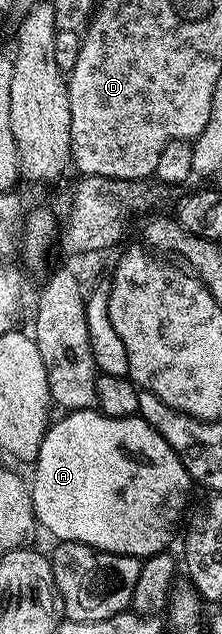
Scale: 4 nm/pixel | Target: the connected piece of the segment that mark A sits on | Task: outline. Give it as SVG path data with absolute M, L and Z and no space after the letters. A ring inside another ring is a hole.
M97 409L92 410L72 410L69 411L58 423L55 421L49 427L44 436L44 440L40 444L40 452L36 461L33 463L34 469L34 486L29 487L30 499L34 505L34 517L37 525L42 526L48 533L58 542L79 542L80 544L88 544L97 550L104 552L112 552L113 554L131 554L133 558L145 560L153 556L153 554L161 554L167 549L166 546L174 538L174 529L178 526L178 521L182 518L182 513L186 510L186 501L190 498L190 486L192 487L192 479L190 473L184 468L184 464L176 456L176 452L172 452L172 448L164 440L164 436L160 436L160 432L152 429L141 416L133 418L109 418L104 416Z

